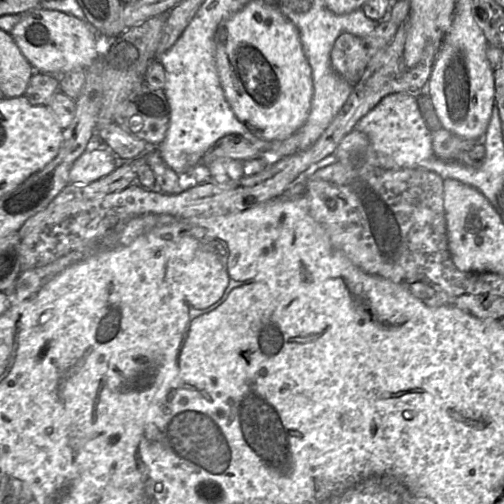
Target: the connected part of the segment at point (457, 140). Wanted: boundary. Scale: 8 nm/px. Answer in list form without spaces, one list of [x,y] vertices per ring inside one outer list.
[[[445,128],[433,132],[433,149],[435,155],[446,161],[461,163],[479,163],[473,161],[468,152],[476,145],[485,145],[486,133],[475,139],[465,139]]]

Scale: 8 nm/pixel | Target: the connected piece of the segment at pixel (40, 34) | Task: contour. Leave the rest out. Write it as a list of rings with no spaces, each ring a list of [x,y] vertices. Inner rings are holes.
[[[40,7],[21,15],[21,20],[10,34],[35,71],[60,76],[75,68],[88,69],[100,58],[102,39],[86,21],[60,11]]]

